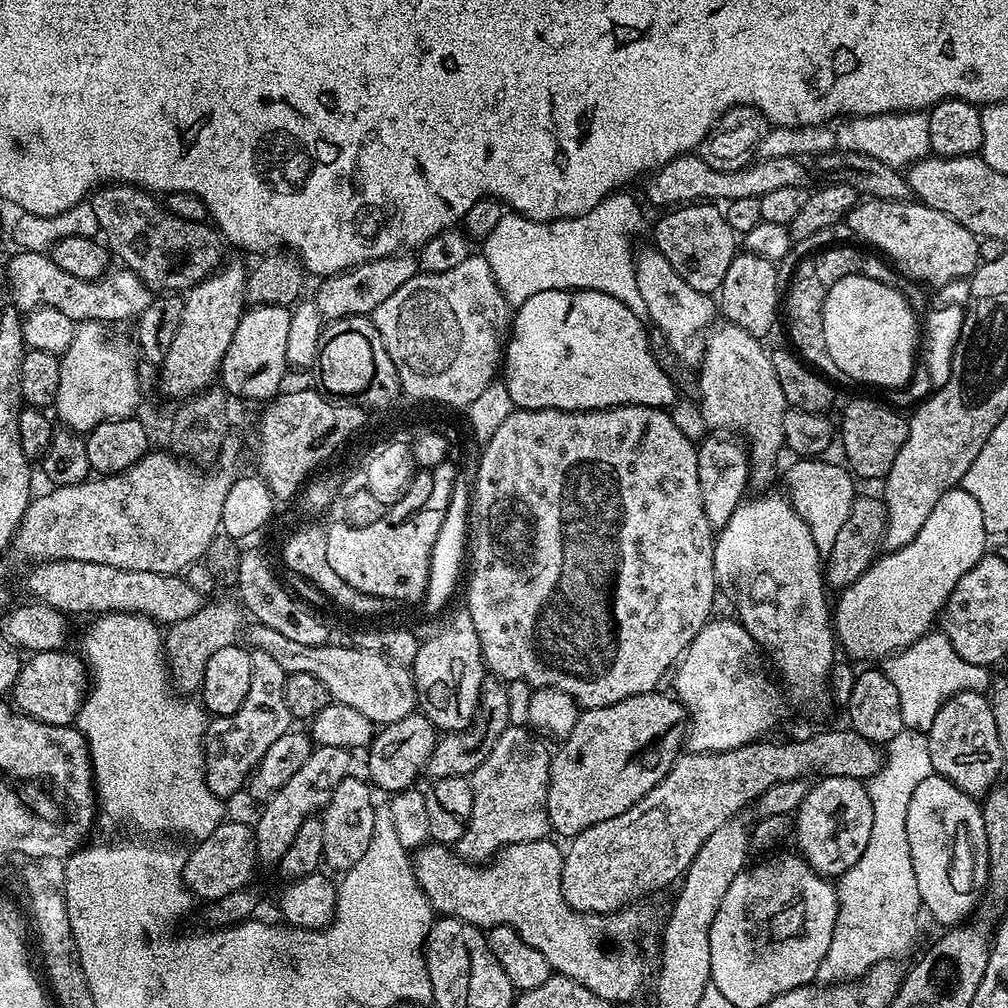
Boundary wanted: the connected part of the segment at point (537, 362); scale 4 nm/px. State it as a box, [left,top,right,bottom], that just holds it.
[502,288,678,412]

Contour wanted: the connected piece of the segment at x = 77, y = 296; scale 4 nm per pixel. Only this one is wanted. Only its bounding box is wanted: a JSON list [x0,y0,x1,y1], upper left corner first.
[8,251,154,322]

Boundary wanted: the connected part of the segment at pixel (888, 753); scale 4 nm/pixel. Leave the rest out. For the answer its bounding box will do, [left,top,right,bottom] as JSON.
[816,728,933,985]

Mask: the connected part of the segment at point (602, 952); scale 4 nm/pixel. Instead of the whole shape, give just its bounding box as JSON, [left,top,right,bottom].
[414,838,644,1005]

